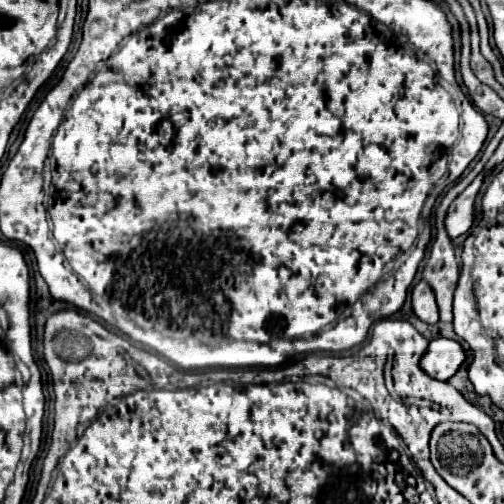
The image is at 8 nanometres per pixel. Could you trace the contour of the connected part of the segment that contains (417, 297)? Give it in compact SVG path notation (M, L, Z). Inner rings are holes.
M418 281L412 289L412 311L424 323L430 323L430 325L438 323L436 299L434 299L434 293L432 293L430 285L424 283L424 281Z

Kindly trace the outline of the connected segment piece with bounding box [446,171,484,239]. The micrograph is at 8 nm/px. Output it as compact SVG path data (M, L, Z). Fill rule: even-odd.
M484 171L454 199L450 209L446 211L446 231L450 233L450 239L456 239L458 235L464 235L472 223L474 223L474 199L482 185Z

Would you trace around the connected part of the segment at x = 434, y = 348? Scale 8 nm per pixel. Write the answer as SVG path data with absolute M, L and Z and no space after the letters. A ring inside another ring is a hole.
M434 339L430 341L426 353L420 359L420 367L434 379L448 381L462 361L466 359L466 353L458 341L452 339Z

